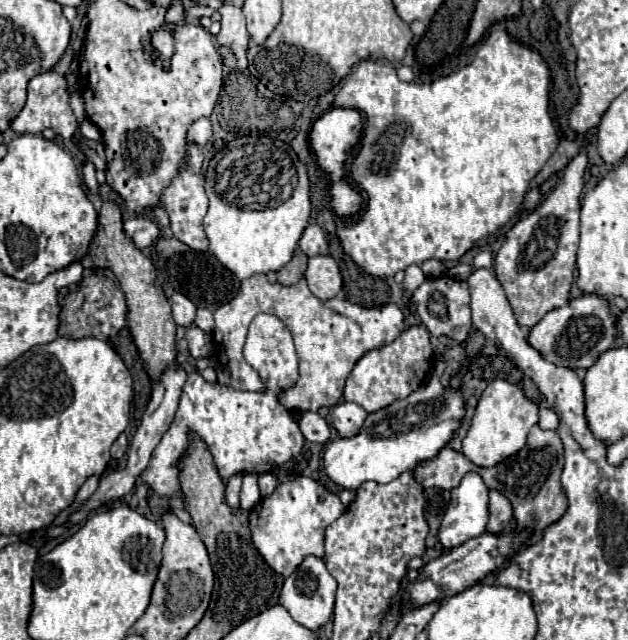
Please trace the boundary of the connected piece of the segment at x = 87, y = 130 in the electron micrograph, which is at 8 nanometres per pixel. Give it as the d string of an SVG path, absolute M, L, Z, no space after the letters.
M88 119L82 123L82 127L80 127L80 133L82 133L82 137L84 137L84 139L88 139L88 141L94 141L94 143L100 143L100 139L102 139L102 135L100 135L98 127L94 127L94 123L90 123Z

